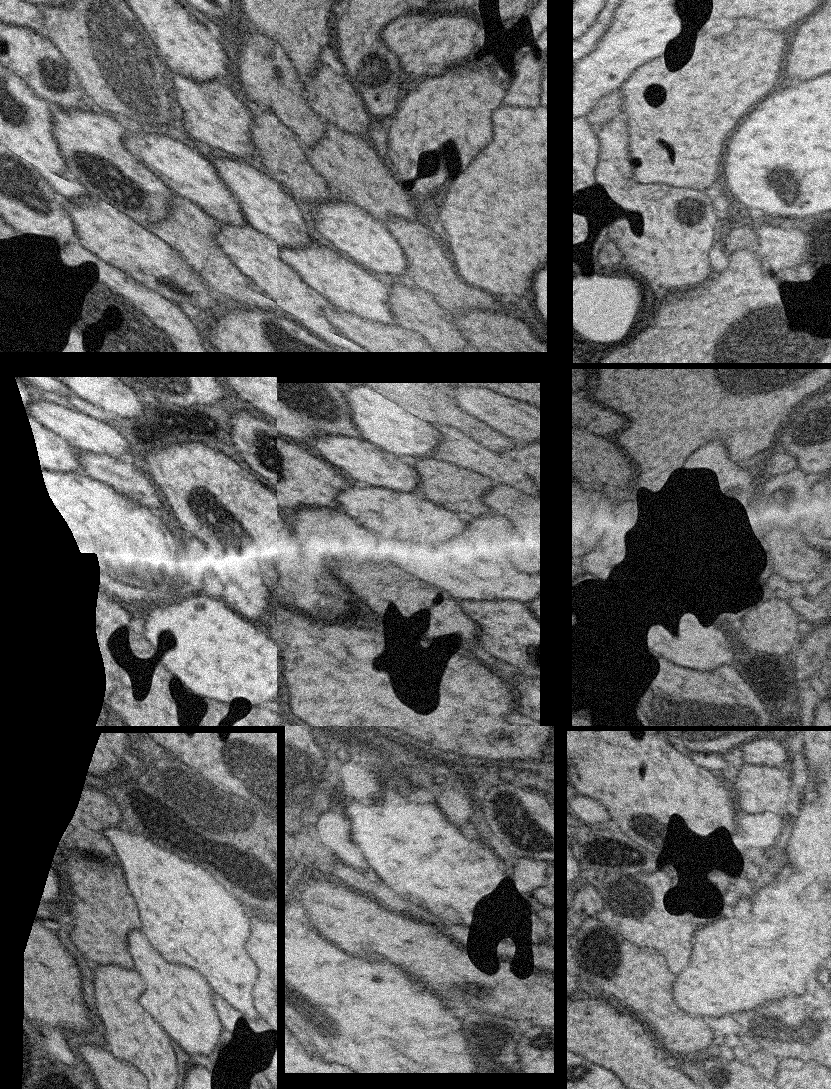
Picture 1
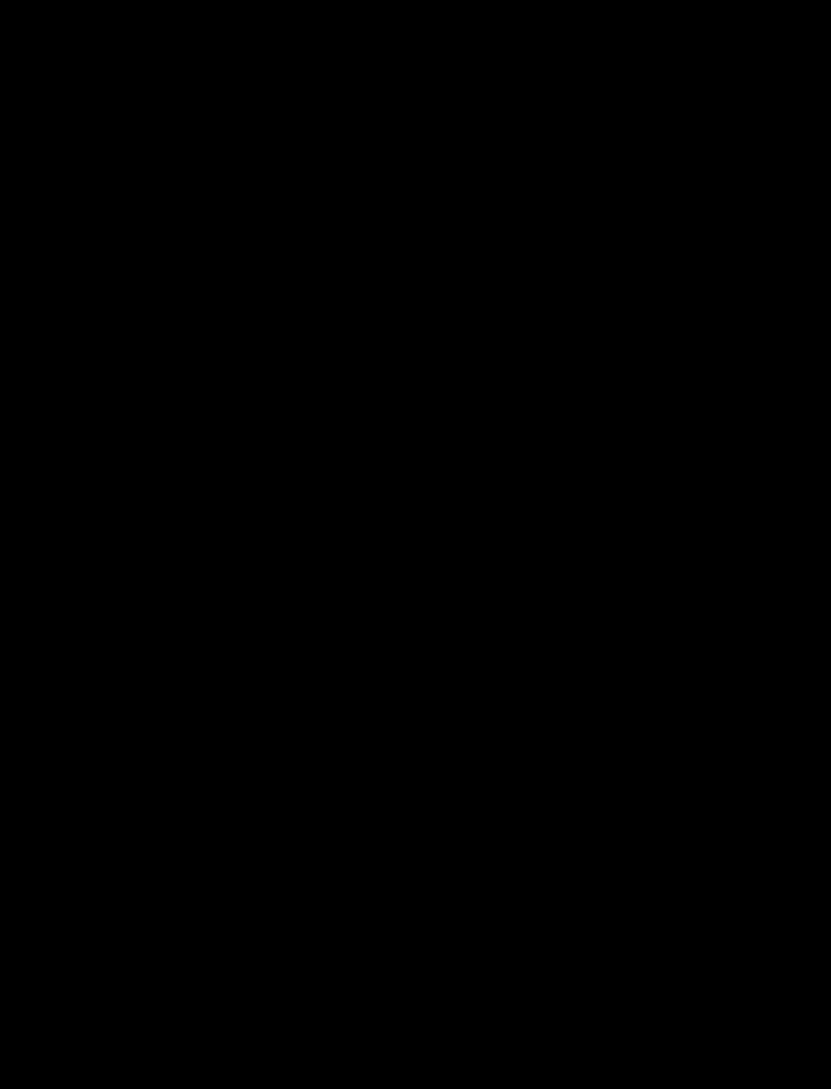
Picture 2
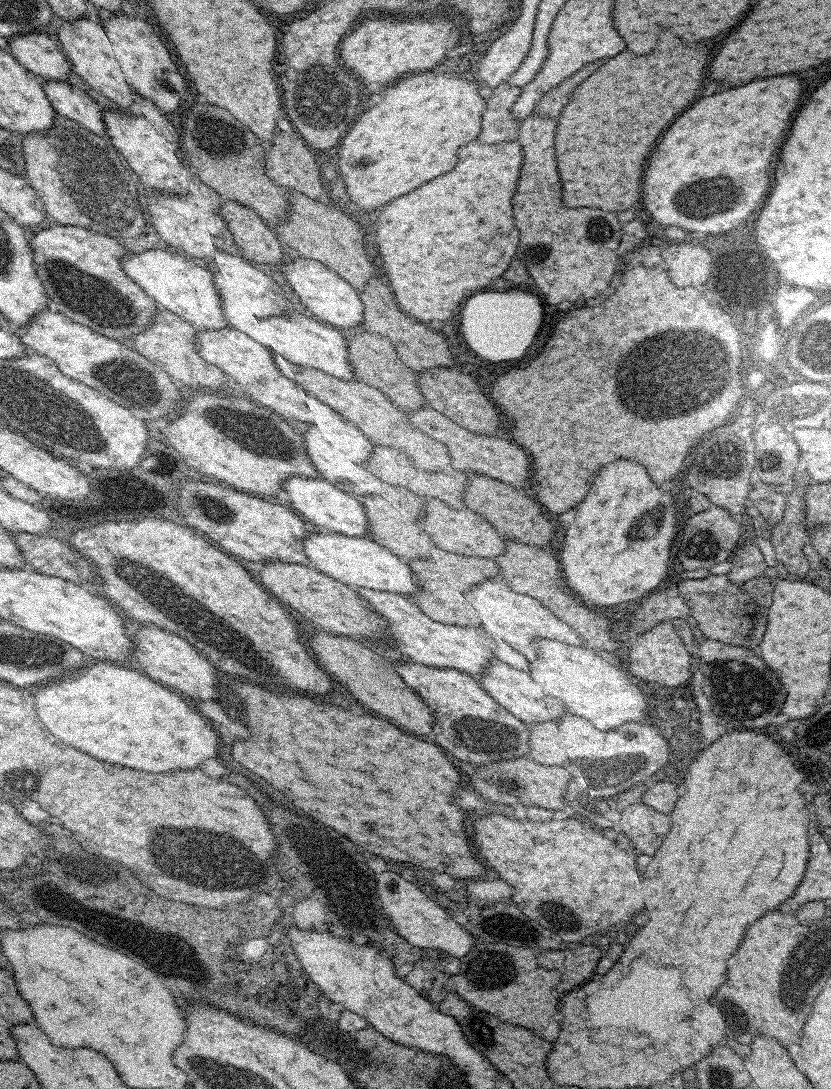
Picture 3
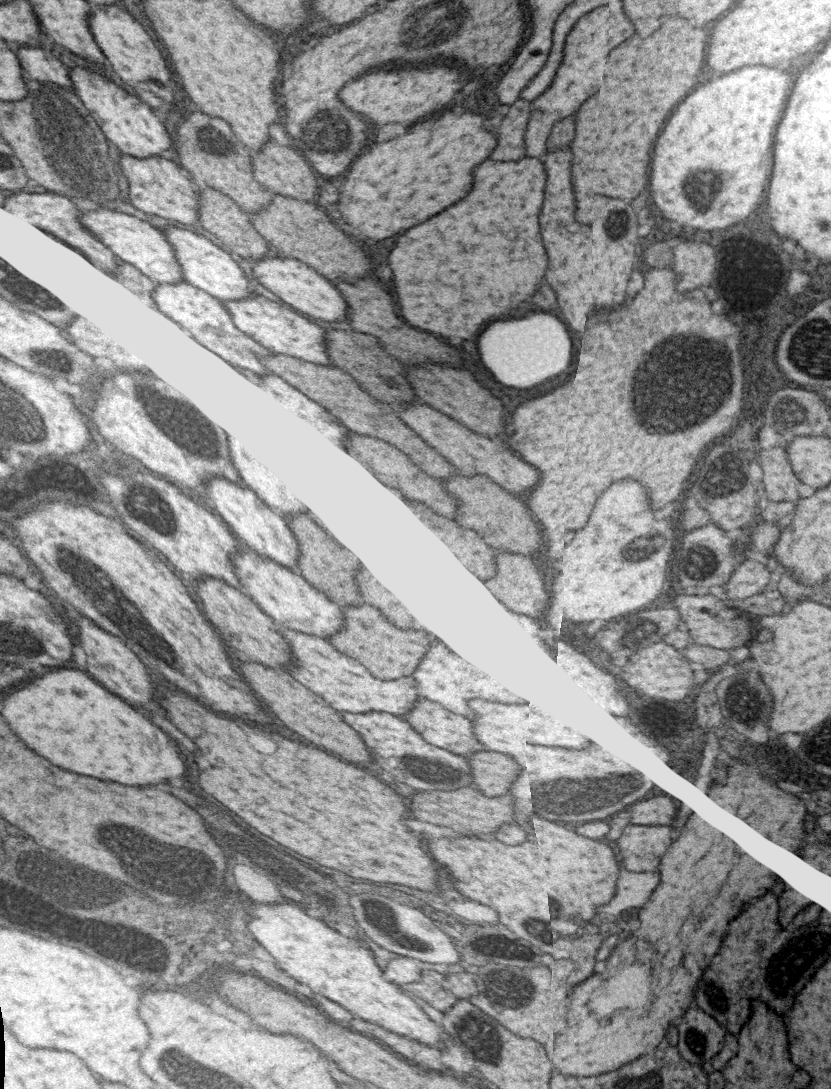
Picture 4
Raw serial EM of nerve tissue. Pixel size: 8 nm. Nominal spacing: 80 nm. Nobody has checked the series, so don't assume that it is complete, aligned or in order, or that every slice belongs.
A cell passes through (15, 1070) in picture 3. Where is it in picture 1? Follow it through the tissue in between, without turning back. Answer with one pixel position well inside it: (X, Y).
(127, 1029)

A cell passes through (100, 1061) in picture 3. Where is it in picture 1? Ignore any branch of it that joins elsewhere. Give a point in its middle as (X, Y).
(184, 1004)

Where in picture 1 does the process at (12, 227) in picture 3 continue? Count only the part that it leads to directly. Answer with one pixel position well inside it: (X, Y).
(6, 107)

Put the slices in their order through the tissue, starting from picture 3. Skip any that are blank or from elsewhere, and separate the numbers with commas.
3, 4, 1

